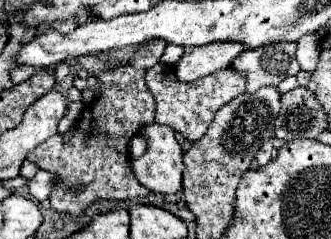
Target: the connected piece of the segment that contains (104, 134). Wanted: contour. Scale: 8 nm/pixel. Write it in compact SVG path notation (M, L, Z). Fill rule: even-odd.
M154 40L136 52L130 66L110 68L96 74L102 82L102 96L94 104L84 108L72 140L62 142L62 136L52 136L52 140L40 144L28 154L28 160L38 164L42 170L56 172L62 178L62 184L56 186L50 194L50 204L54 210L76 216L88 204L100 198L130 200L136 196L146 196L150 192L132 174L128 142L134 134L138 134L142 126L154 122L154 98L144 84L144 72L152 64L160 62L164 48L164 40ZM72 186L78 186L80 190L72 194Z

